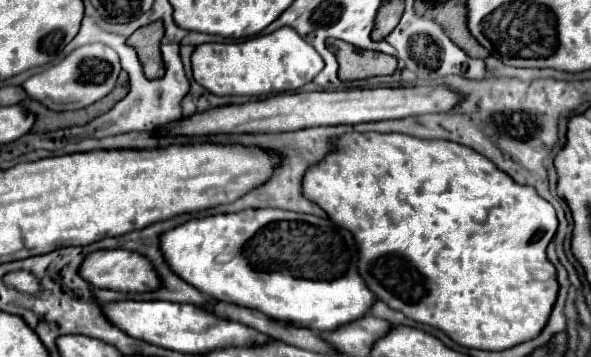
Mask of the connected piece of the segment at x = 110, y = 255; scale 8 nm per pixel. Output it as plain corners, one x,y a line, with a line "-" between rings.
111,249
111,251
95,251
87,255
87,259
81,265
81,277
93,283
97,289
113,289
121,293
149,293
157,291
163,283
161,277
157,275
155,267
147,257
135,251
125,251
125,249

